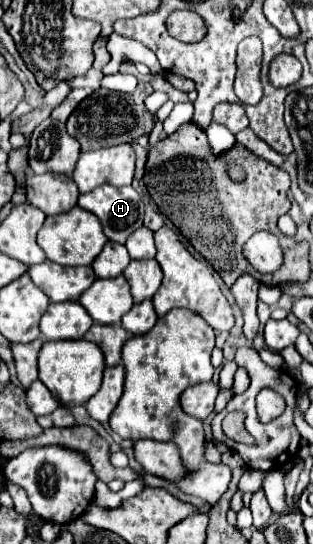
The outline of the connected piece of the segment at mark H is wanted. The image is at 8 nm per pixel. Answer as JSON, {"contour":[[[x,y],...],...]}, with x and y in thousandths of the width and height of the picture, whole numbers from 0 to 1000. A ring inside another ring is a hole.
{"contour":[[[304,344],[252,362],[252,381],[304,392],[342,439],[367,447],[399,447],[457,414],[457,369],[425,344]]]}

